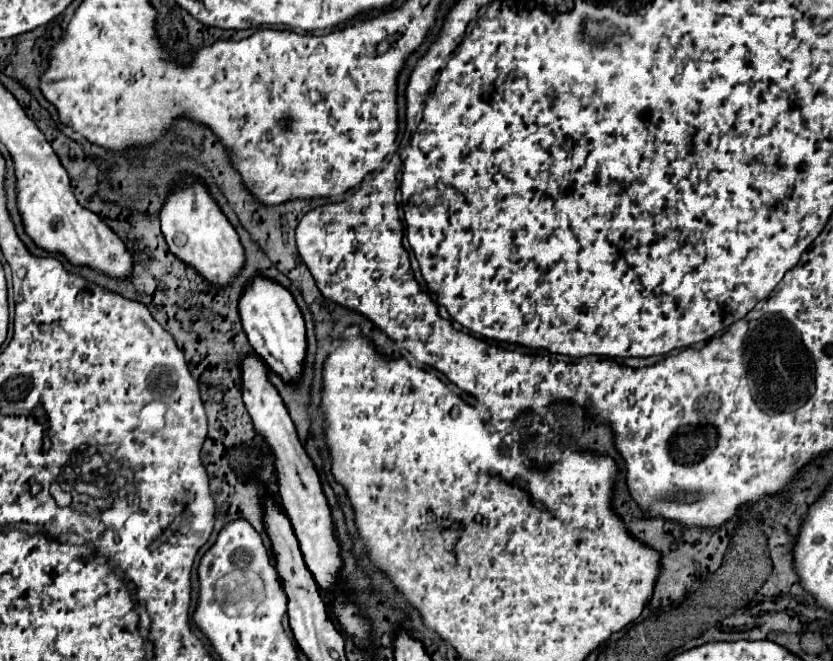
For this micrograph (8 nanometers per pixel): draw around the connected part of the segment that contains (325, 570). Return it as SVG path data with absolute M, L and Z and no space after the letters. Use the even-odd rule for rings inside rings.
M251 352L251 356L243 356L241 362L243 368L243 402L245 408L253 420L255 432L259 436L263 436L263 440L267 442L271 454L273 454L273 462L275 462L275 474L277 474L277 486L279 486L279 496L283 502L283 508L293 524L295 536L299 540L303 558L307 568L311 570L313 578L317 580L319 588L333 592L335 590L335 578L337 578L337 570L341 566L339 560L339 546L337 540L333 538L333 522L331 522L331 512L325 500L325 494L321 490L321 482L317 476L317 470L313 468L311 460L307 454L295 454L295 452L303 452L303 446L297 438L295 432L295 424L289 418L289 412L277 392L277 388L269 382L267 378L267 366L265 362Z

